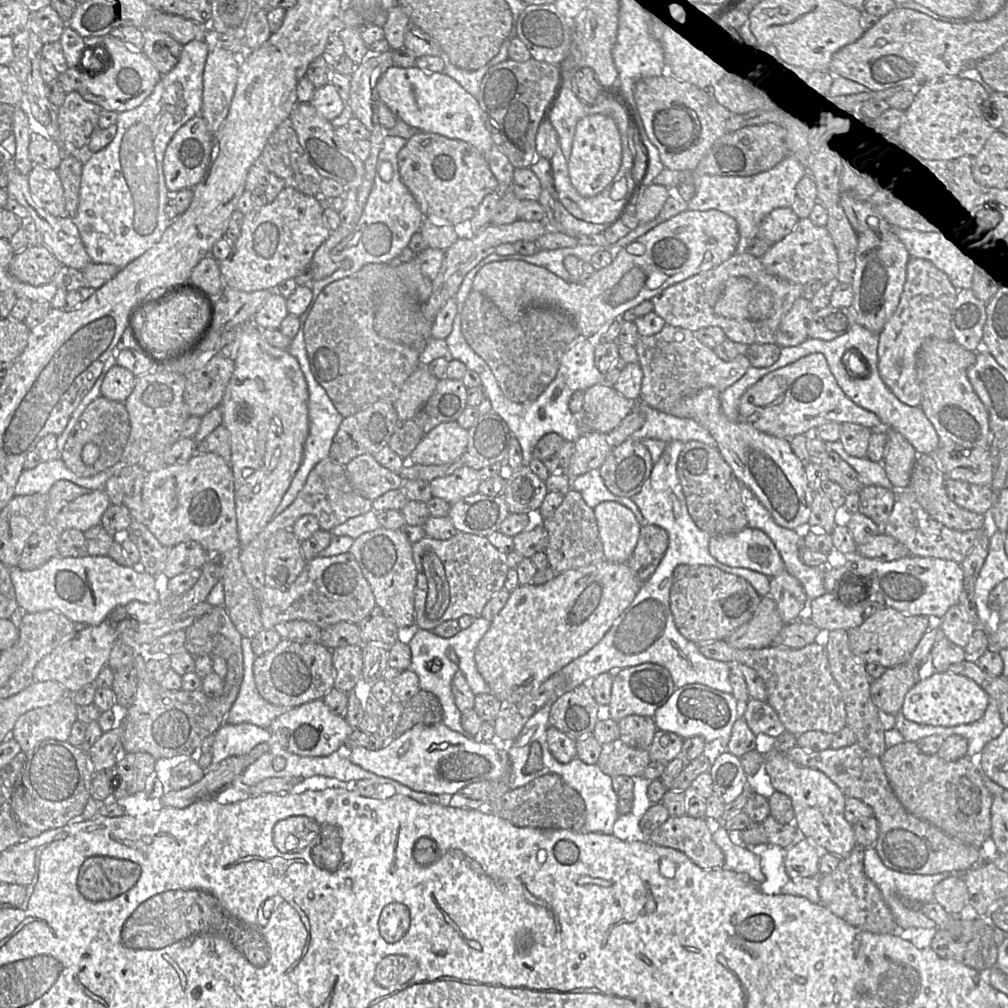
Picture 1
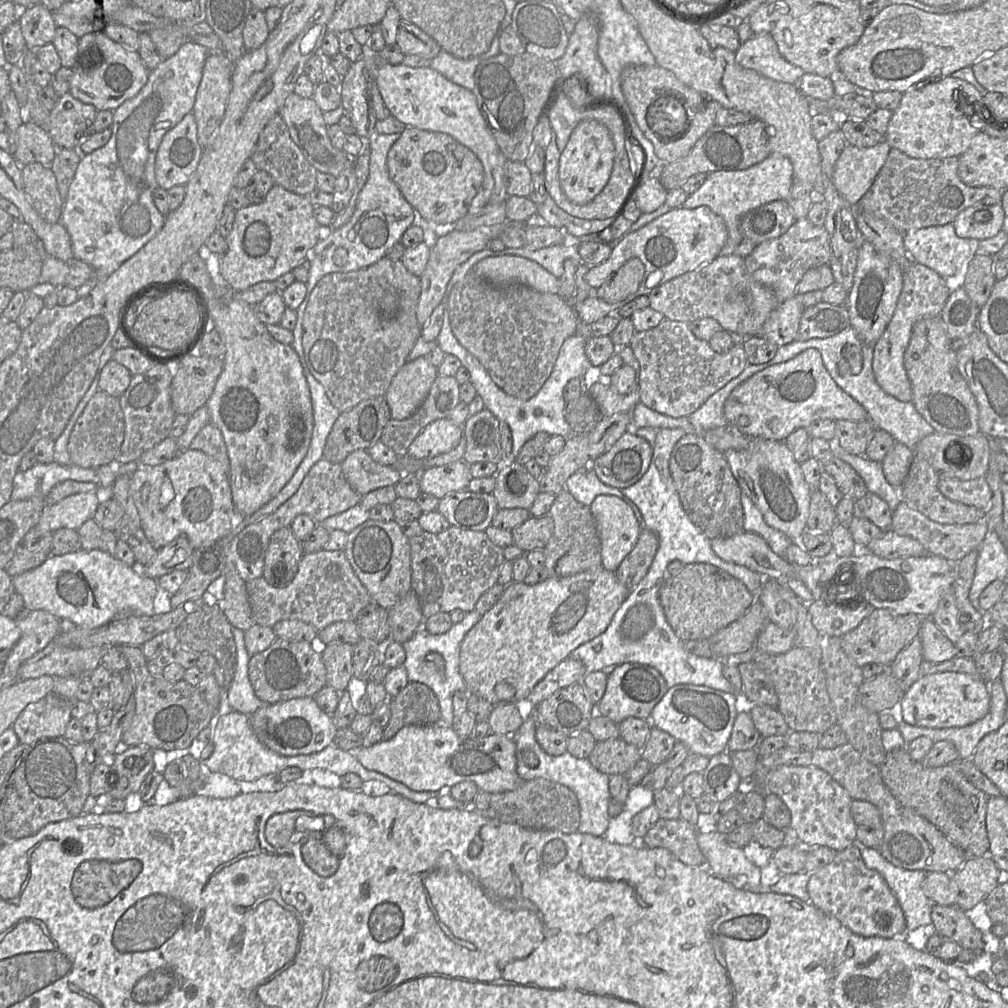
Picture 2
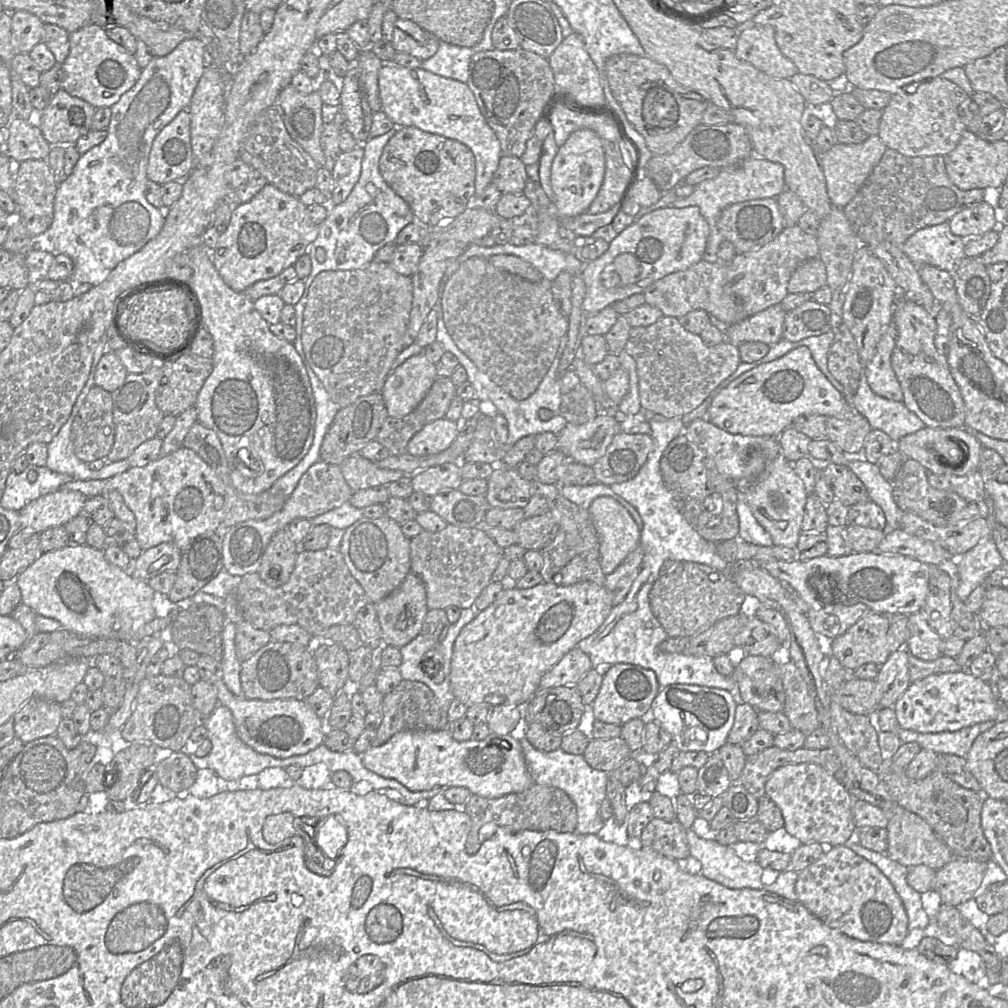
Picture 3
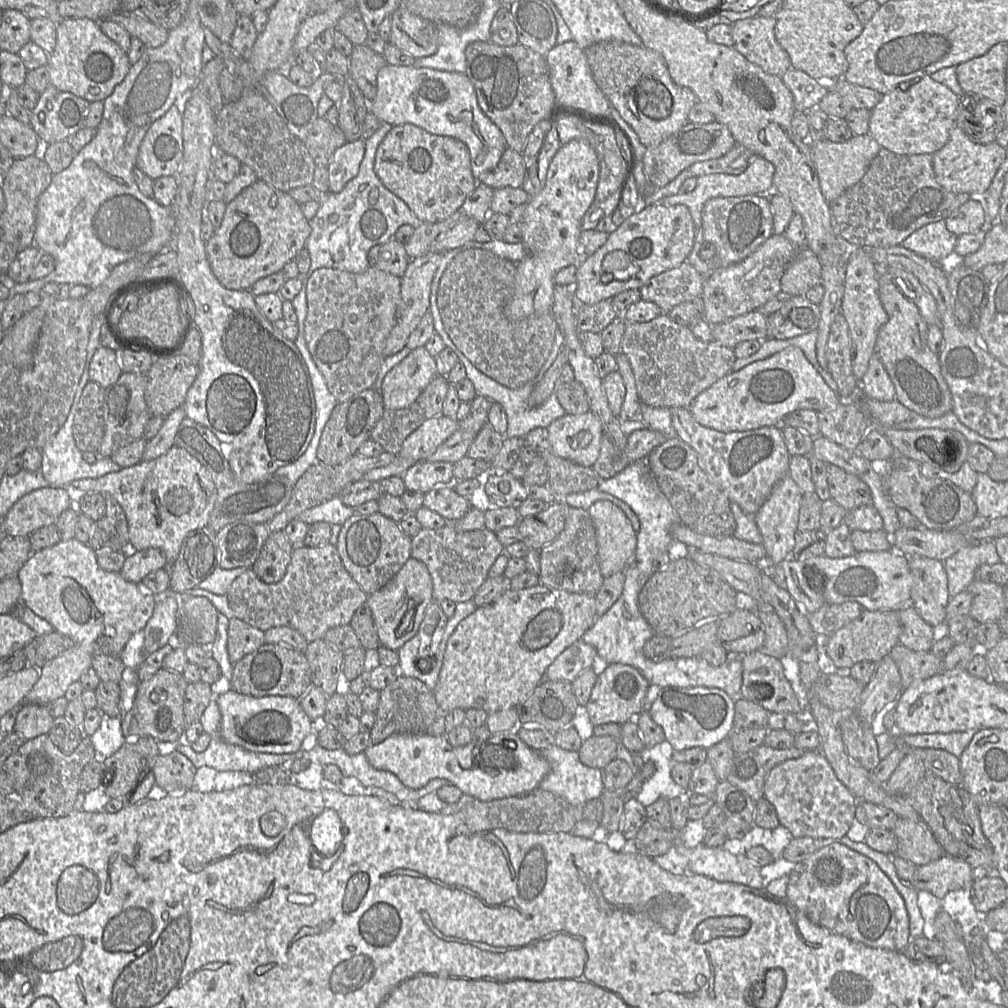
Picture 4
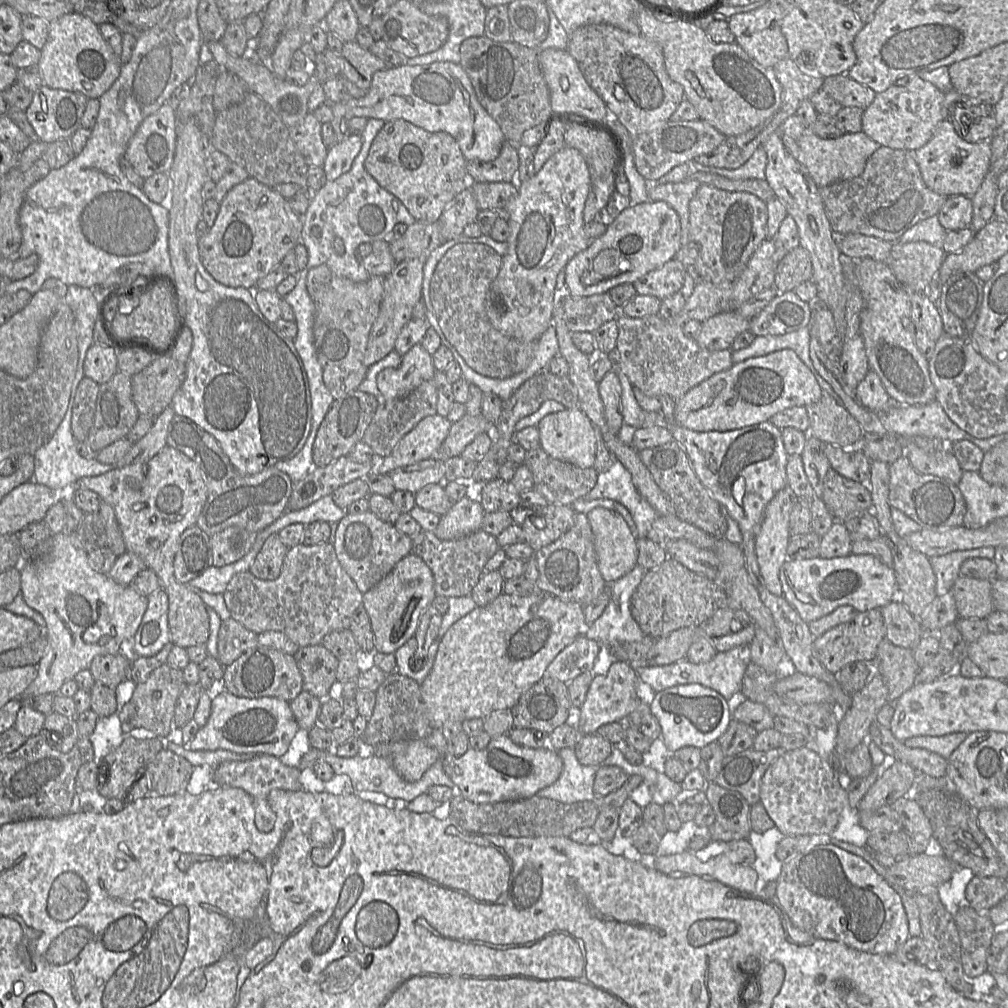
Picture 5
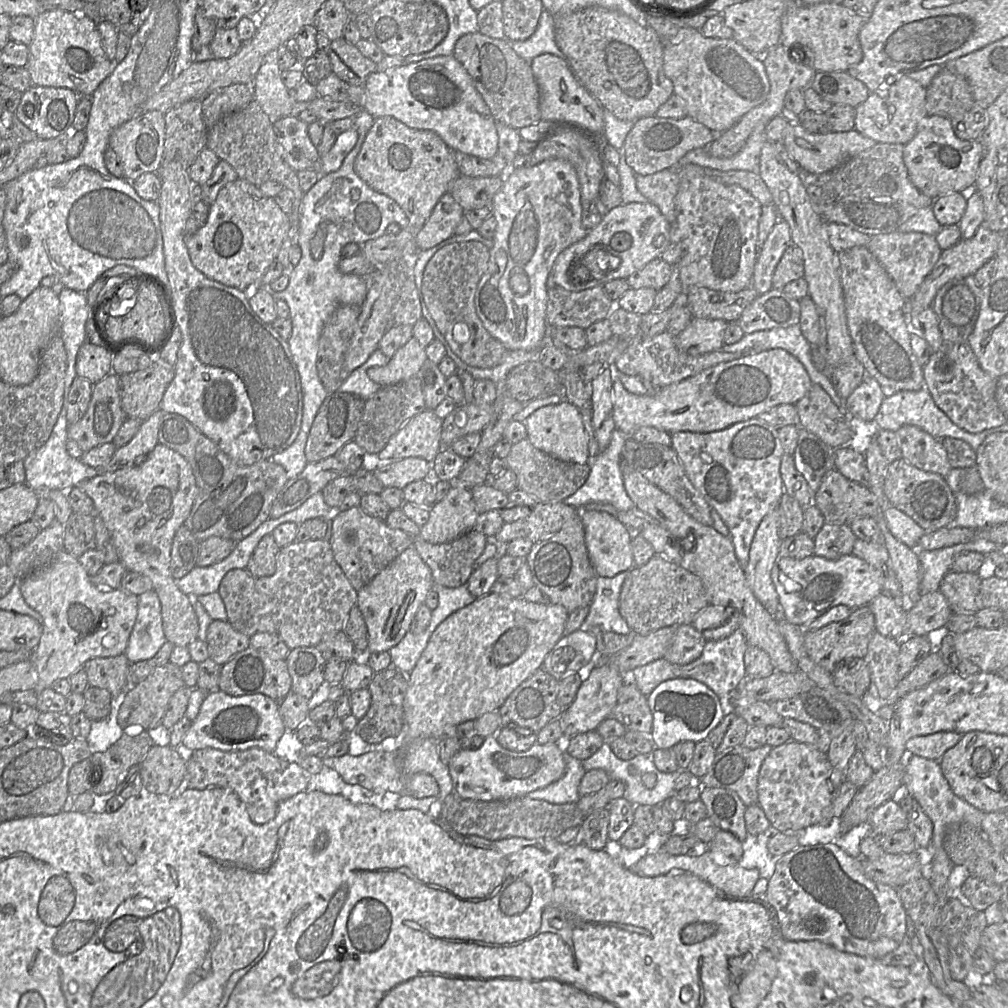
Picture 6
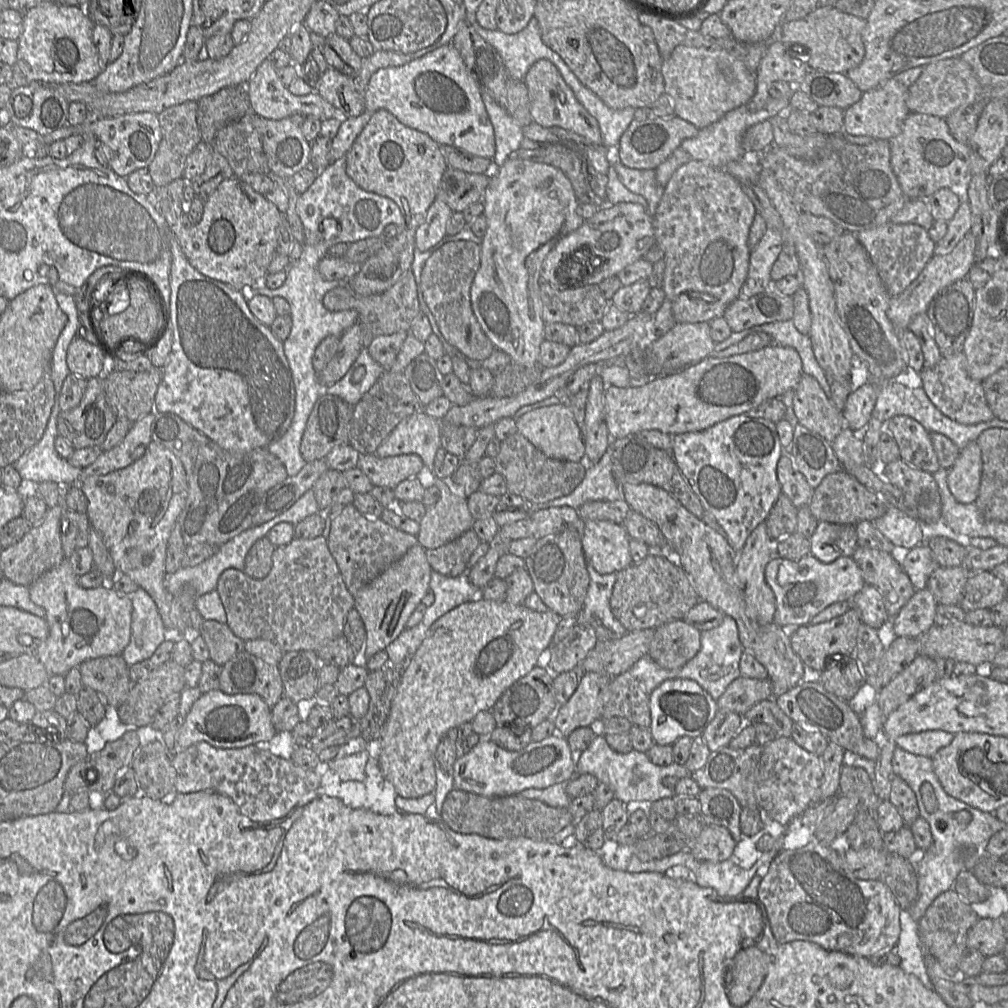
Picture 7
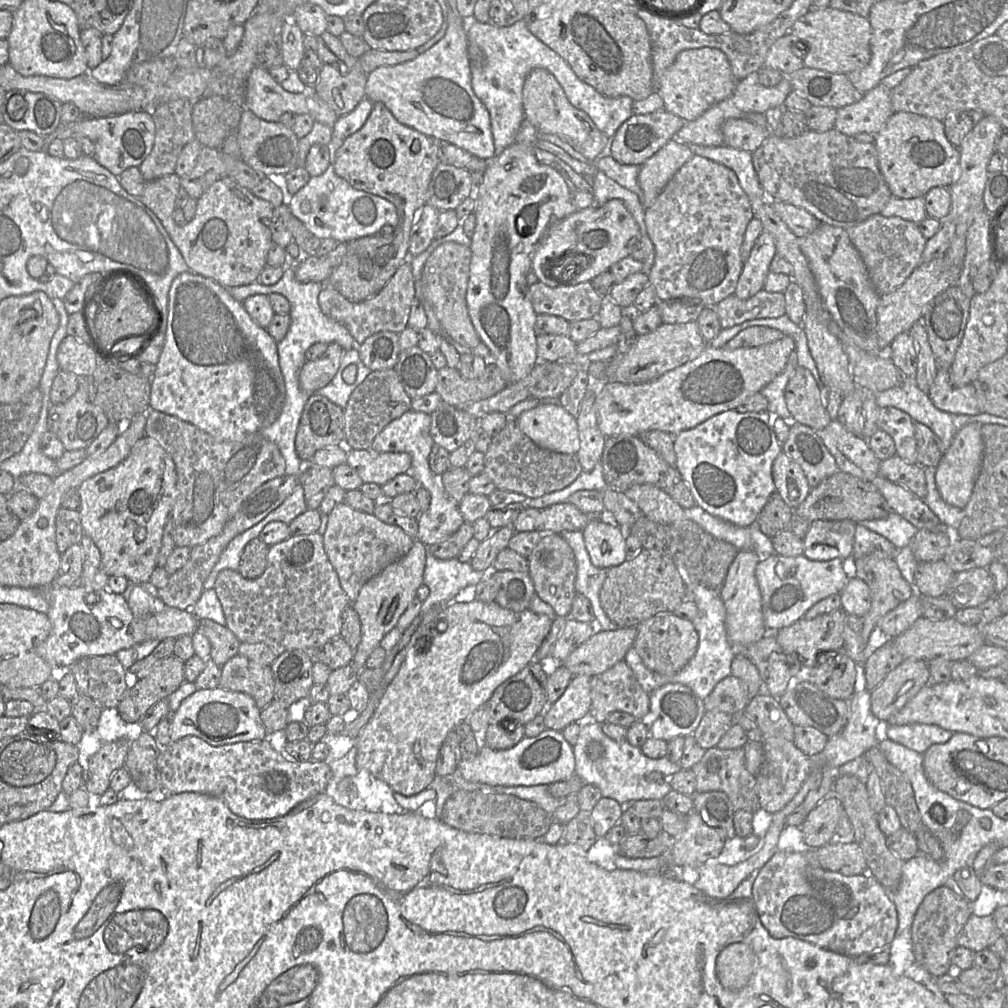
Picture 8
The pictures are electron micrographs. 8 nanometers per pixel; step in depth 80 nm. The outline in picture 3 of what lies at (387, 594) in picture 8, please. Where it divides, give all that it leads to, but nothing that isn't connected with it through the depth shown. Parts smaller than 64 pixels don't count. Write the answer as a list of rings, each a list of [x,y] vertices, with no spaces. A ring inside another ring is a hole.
[[[413,571],[409,572],[391,594],[375,604],[382,630],[383,645],[401,648],[416,638],[422,630],[428,612],[427,595],[423,580]]]

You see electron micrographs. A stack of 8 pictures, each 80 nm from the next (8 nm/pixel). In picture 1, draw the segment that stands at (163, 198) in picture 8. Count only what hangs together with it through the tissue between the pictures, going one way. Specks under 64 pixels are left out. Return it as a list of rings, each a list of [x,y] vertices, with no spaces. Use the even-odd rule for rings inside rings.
[[[285,186],[273,202],[255,207],[244,215],[239,238],[234,242],[229,256],[219,262],[224,284],[244,292],[275,290],[280,283],[290,278],[294,279],[310,265],[314,252],[329,238],[330,234],[331,230],[324,217],[324,207],[318,198]]]

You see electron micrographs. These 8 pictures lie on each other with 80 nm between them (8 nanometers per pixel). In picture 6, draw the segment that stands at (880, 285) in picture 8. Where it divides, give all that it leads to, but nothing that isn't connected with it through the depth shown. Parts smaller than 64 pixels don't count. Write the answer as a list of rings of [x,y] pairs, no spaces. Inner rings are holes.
[[[899,231],[871,236],[868,250],[882,265],[905,299],[912,297],[938,261],[942,249],[931,236],[922,232]]]

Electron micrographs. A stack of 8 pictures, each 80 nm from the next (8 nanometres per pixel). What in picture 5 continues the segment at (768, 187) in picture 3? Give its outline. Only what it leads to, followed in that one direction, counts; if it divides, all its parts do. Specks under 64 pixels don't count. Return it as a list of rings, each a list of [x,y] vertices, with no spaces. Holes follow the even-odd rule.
[[[761,145],[754,151],[749,160],[737,169],[717,168],[712,166],[704,166],[697,163],[694,159],[687,162],[687,165],[692,165],[695,170],[720,175],[731,180],[744,179],[760,179],[765,180],[765,170],[767,165],[767,155]],[[696,180],[667,184],[648,183],[649,202],[666,202],[679,215],[682,245],[694,242],[689,237],[689,203],[701,184]]]

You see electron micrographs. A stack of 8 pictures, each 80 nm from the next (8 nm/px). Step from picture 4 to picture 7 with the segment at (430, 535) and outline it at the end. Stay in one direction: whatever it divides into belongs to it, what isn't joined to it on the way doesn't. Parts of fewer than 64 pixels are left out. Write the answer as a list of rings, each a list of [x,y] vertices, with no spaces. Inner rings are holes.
[[[473,528],[438,548],[426,549],[431,568],[448,577],[457,577],[469,569],[469,560],[480,544]]]

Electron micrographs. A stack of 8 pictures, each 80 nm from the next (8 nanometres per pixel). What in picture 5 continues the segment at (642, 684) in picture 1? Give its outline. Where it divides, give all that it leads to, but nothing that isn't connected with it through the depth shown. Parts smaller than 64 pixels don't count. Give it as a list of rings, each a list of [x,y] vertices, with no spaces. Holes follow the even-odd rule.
[[[615,661],[603,675],[594,676],[586,699],[580,707],[578,731],[581,735],[596,733],[597,729],[612,722],[624,722],[628,714],[635,708],[637,699],[637,683],[639,677],[629,663]]]

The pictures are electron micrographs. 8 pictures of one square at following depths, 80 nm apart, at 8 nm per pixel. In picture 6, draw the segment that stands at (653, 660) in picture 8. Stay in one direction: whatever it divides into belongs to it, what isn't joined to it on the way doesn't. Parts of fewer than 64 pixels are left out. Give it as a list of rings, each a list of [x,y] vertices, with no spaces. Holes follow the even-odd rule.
[[[692,624],[679,625],[664,659],[672,664],[689,664],[701,656],[706,642]]]

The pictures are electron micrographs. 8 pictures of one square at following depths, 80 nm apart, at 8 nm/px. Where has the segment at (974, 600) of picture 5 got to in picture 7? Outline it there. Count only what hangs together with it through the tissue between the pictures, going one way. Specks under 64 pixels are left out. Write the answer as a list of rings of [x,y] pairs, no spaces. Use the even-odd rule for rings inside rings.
[[[938,567],[929,577],[927,589],[933,594],[938,604],[959,605],[963,590],[969,576],[975,572],[968,572],[964,567]]]

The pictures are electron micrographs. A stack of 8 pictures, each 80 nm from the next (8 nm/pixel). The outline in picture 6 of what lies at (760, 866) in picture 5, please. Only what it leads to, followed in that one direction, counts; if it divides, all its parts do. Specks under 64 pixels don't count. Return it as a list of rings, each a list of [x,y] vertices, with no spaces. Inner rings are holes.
[[[770,825],[760,834],[748,834],[742,841],[743,855],[737,865],[746,869],[756,868],[759,871],[759,878],[769,880],[780,857],[772,855],[768,851],[767,844],[769,839],[778,833],[779,831]]]

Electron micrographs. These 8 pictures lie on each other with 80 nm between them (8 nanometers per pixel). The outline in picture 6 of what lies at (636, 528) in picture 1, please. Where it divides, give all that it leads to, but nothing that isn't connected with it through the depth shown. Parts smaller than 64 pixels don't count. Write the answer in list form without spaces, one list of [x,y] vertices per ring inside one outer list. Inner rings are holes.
[[[584,508],[578,510],[584,526],[589,558],[597,575],[611,578],[633,568],[635,566],[631,547],[633,531],[610,513]]]

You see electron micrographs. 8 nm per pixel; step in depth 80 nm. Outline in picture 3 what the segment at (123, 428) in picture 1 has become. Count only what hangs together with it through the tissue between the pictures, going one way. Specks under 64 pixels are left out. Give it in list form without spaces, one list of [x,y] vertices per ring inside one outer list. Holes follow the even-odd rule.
[[[95,385],[87,394],[72,424],[74,453],[85,463],[106,459],[113,446],[114,437],[111,393]]]

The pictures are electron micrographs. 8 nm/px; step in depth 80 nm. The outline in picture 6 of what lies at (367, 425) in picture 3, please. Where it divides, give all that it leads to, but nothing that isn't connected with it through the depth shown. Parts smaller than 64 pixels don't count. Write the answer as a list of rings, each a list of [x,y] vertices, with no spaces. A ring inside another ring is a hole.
[[[329,393],[322,402],[310,428],[304,453],[308,463],[315,463],[334,456],[355,437],[364,409],[365,400],[350,394]]]

